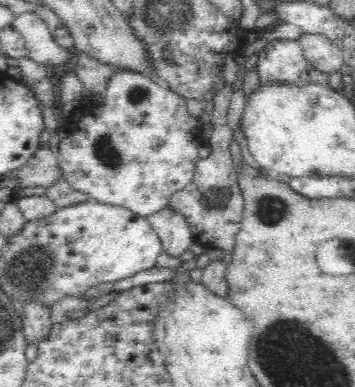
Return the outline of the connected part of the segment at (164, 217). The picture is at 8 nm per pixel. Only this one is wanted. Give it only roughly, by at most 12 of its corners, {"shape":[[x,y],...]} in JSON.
{"shape":[[165,204],[147,216],[163,253],[180,258],[193,249],[185,215]]}

